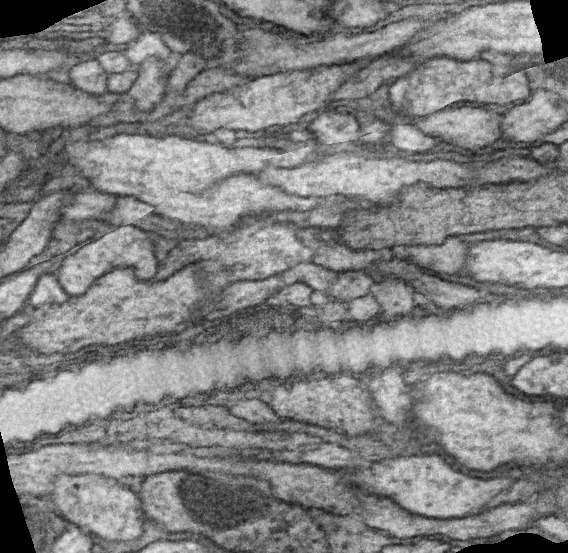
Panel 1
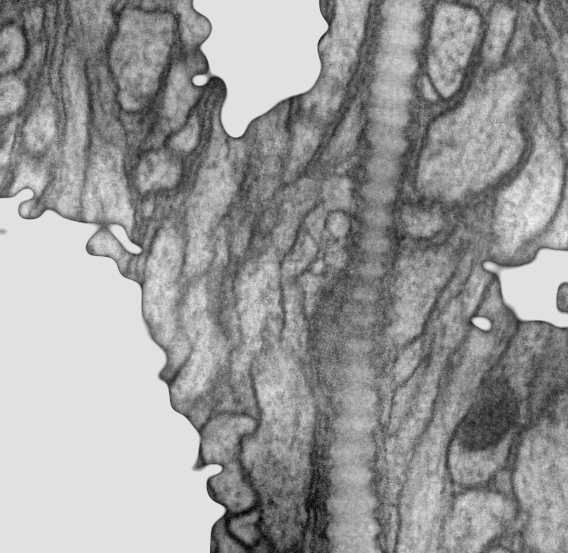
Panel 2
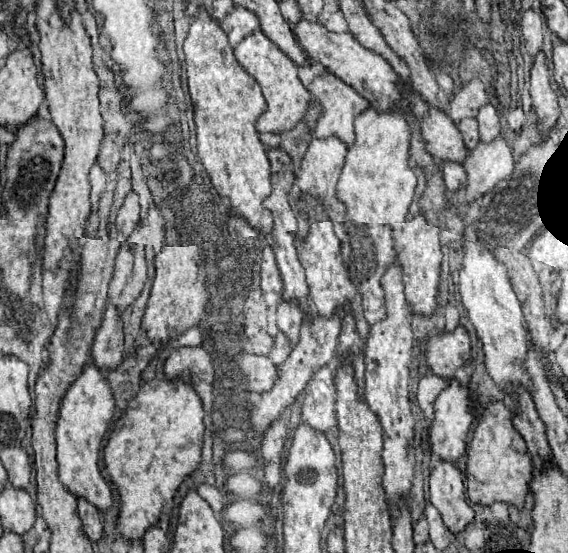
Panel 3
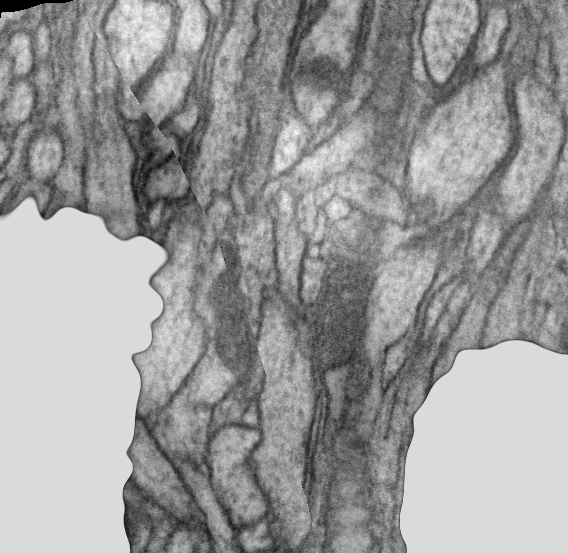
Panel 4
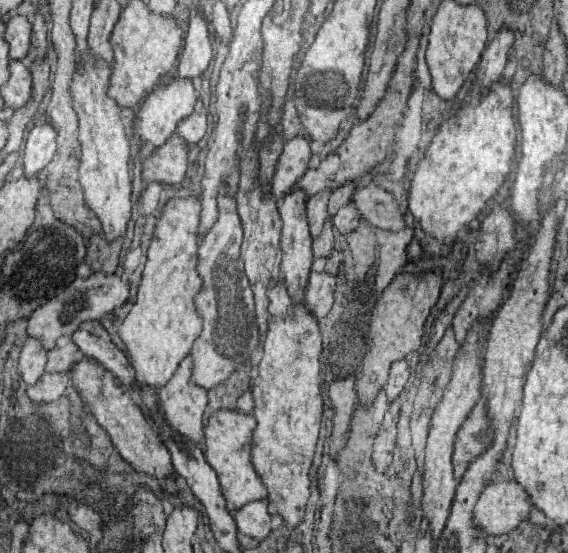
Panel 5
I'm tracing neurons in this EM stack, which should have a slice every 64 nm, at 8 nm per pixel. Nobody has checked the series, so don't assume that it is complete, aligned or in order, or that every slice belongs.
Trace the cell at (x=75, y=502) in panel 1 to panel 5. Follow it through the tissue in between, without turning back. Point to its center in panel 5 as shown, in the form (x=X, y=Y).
(x=503, y=505)

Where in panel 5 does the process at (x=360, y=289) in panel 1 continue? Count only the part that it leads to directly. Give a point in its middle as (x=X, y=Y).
(x=343, y=195)

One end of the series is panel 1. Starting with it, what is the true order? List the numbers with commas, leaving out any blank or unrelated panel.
1, 2, 3, 4, 5

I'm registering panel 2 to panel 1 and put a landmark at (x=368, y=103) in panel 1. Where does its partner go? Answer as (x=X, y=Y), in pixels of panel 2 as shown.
(x=133, y=135)

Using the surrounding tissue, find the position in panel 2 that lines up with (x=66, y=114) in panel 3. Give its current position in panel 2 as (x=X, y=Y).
(x=438, y=482)

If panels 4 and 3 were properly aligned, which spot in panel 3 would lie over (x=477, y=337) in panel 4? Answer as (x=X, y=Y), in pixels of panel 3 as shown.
(x=91, y=256)

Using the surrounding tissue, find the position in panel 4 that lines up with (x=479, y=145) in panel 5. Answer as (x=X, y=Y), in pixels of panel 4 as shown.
(x=473, y=131)

